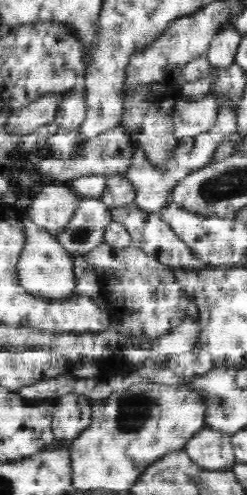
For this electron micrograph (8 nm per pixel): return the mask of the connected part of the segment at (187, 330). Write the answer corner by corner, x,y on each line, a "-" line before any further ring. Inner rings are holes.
186,317
180,327
176,327
172,333
162,335
154,341
150,341
150,352
162,353
162,355
182,355
190,352
198,346
200,335
200,325
194,323
190,317
-
196,343
196,345
194,345

